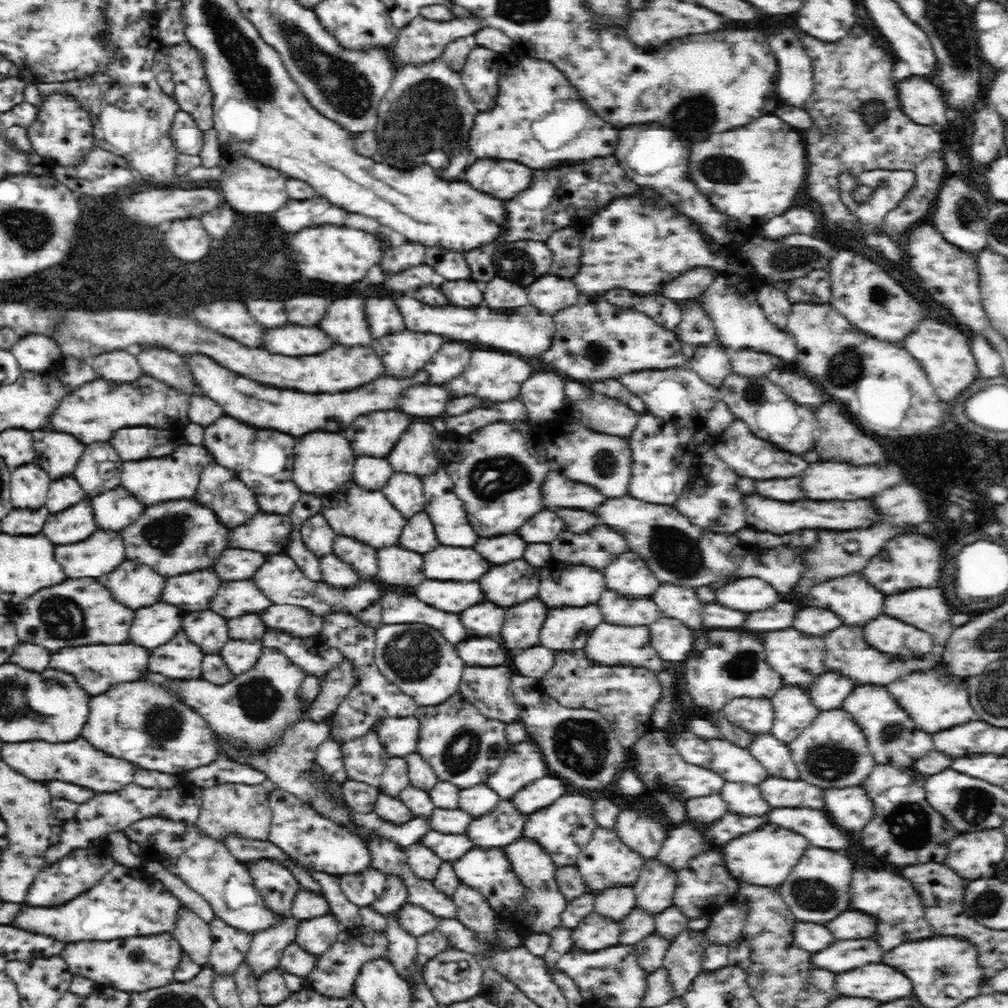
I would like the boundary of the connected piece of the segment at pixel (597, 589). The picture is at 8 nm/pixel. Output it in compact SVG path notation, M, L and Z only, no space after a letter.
M548 560L540 574L540 600L550 608L556 606L588 606L598 603L606 591L603 571L590 566L574 566Z

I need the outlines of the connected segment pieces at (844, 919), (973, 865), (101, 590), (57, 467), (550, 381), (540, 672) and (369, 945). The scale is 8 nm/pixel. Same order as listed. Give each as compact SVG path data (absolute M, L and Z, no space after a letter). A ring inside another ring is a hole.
M863 910L841 912L834 920L824 924L836 940L870 939L879 933L879 920Z
M1003 827L984 828L974 832L960 833L948 846L948 860L944 864L968 880L996 876L996 867L1002 867L1007 849Z
M82 577L40 588L36 596L28 596L20 603L11 604L8 615L12 618L20 640L30 644L40 644L48 650L86 645L128 644L130 626L134 622L136 610L120 604L100 580Z
M32 432L33 444L36 444L34 462L40 464L50 475L50 478L71 476L80 456L84 454L84 444L66 432Z
M552 372L533 374L522 384L518 400L526 405L528 420L533 424L554 422L557 411L565 407L564 378Z
M534 646L528 650L522 650L522 654L513 656L514 666L522 676L542 678L555 663L556 650L546 646Z
M366 926L356 930L344 929L338 940L326 951L319 955L316 968L307 976L306 987L314 989L328 998L352 997L356 977L368 961L376 959L389 960L389 940L385 931L378 932Z

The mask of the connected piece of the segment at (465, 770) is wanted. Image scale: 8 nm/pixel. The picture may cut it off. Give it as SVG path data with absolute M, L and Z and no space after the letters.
M461 692L448 696L440 704L417 707L415 716L420 721L416 753L432 765L439 781L454 784L458 789L471 788L488 780L500 768L502 760L512 748L506 740L507 724L484 717Z

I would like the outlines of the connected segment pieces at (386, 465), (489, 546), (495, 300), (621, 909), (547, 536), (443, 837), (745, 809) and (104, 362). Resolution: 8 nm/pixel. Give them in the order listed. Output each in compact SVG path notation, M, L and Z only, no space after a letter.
M360 456L354 466L354 480L362 488L382 489L394 472L387 457Z
M504 534L494 538L480 538L474 548L492 564L504 564L522 558L526 546L528 544L518 534Z
M496 276L494 280L490 280L486 284L486 290L484 290L484 300L490 308L496 308L496 310L508 310L527 306L529 299L526 296L527 292L520 286L520 284L514 284L506 278L500 278Z
M632 884L612 886L595 894L595 912L616 922L621 921L636 907L636 893Z
M540 512L528 524L524 524L518 532L528 542L552 542L564 530L564 522L554 512Z
M430 831L423 836L421 843L432 849L442 861L448 861L452 864L476 848L474 841L467 833L448 834Z
M726 782L720 794L728 803L729 812L737 812L742 816L760 816L773 809L764 800L764 794L758 785Z
M116 350L96 355L89 361L99 378L132 382L143 375L133 350Z

